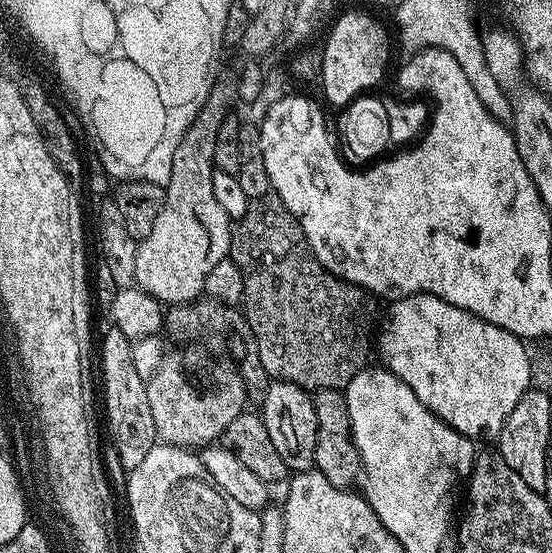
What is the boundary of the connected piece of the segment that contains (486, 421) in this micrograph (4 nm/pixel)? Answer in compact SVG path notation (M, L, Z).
M422 292L416 296L409 296L405 300L394 301L390 305L391 308L387 312L387 321L383 324L383 333L377 336L377 356L381 359L382 367L388 372L392 372L397 378L401 378L401 382L405 382L405 386L409 386L409 390L413 390L413 394L417 394L417 398L421 398L421 402L433 414L437 414L437 418L444 420L453 430L457 430L462 436L469 436L476 441L482 442L490 438L498 437L499 432L505 426L505 422L509 418L509 414L513 414L513 406L517 406L517 402L532 387L531 382L531 361L532 353L527 353L528 345L520 340L518 336L509 334L509 330L505 330L501 326L493 326L489 322L485 322L481 318L474 316L472 312L461 310L457 306L453 306L449 302L445 302L436 296L430 296L428 292Z

